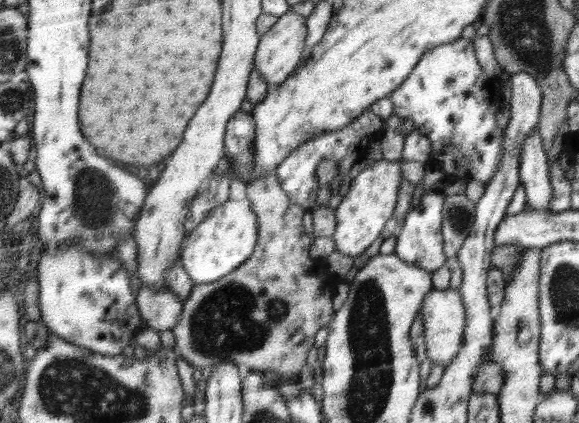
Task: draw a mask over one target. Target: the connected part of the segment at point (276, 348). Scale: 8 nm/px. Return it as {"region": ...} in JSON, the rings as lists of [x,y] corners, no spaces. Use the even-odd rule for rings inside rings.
{"region":[[[275,172],[268,176],[253,178],[253,181],[246,184],[246,195],[253,208],[253,212],[257,214],[257,221],[260,224],[260,239],[257,241],[256,251],[246,260],[240,268],[234,272],[230,272],[228,276],[222,277],[221,280],[212,284],[195,284],[190,295],[183,303],[183,310],[180,321],[171,330],[175,337],[175,347],[182,354],[180,359],[186,360],[196,369],[214,369],[221,365],[223,361],[229,359],[237,363],[238,367],[244,368],[246,371],[265,372],[269,380],[275,384],[280,379],[280,375],[289,378],[297,377],[300,379],[302,373],[306,373],[306,365],[310,366],[310,353],[314,353],[314,345],[318,345],[318,330],[327,325],[334,319],[333,297],[337,292],[337,287],[344,281],[344,278],[330,274],[325,270],[318,268],[318,258],[311,253],[315,236],[312,233],[306,233],[306,213],[310,213],[311,209],[303,208],[290,199],[288,194],[282,188],[281,182]]]}

